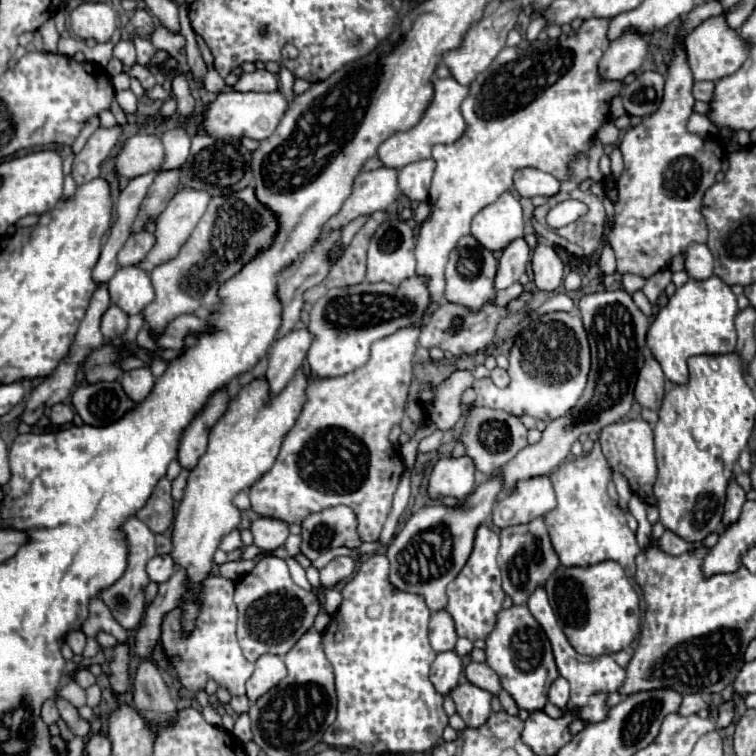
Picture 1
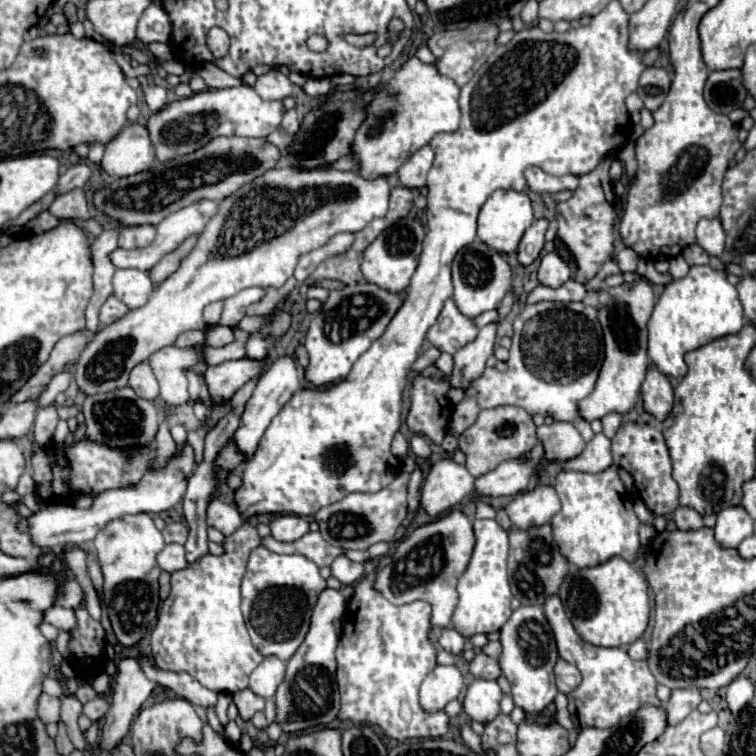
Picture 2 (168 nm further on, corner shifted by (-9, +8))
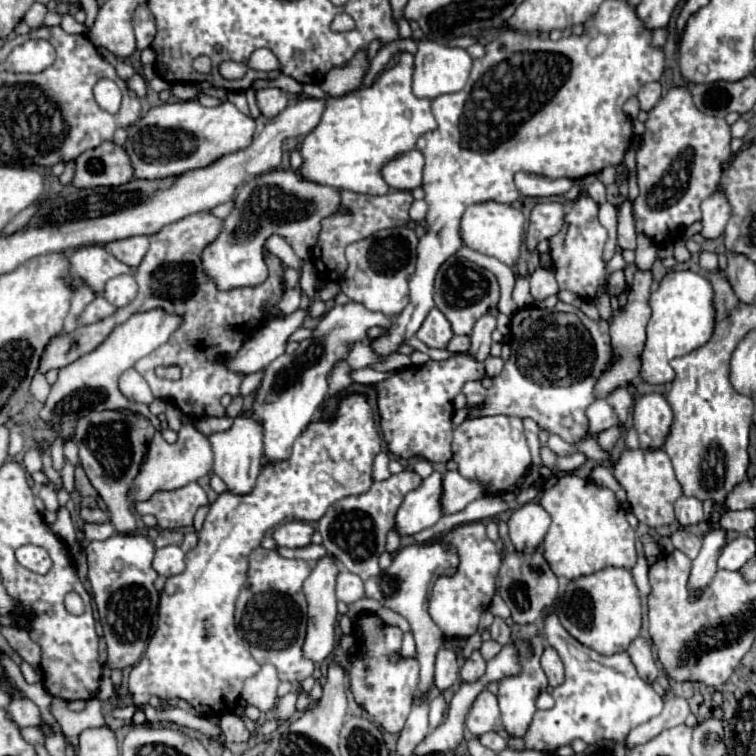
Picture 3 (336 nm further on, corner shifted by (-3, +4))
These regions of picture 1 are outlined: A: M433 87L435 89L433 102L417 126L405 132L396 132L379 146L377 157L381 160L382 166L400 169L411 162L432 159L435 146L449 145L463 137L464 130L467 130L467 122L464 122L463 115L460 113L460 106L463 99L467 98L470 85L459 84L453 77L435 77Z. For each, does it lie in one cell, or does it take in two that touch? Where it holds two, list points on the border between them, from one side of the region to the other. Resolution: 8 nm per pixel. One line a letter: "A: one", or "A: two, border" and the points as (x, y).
A: one

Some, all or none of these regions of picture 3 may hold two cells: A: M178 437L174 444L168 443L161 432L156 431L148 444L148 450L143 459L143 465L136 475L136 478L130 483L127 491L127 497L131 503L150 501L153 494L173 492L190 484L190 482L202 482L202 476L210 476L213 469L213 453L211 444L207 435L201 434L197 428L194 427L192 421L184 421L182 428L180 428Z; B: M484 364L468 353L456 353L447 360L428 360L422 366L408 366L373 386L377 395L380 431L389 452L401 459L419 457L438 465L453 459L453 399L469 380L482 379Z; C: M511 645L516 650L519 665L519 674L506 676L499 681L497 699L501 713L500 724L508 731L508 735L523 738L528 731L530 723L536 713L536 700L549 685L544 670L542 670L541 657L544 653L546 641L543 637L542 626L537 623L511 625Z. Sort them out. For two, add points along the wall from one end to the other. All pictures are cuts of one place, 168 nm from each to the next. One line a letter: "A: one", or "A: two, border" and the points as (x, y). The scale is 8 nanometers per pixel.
A: one
B: one
C: one

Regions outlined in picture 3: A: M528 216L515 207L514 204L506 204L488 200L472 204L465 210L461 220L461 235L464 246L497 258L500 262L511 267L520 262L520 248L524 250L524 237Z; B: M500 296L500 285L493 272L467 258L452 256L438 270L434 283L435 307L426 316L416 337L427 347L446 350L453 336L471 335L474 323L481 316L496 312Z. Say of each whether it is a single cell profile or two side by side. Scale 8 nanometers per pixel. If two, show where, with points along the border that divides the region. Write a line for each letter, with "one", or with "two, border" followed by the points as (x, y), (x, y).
A: one
B: two, border (435, 307), (447, 319), (455, 334)

